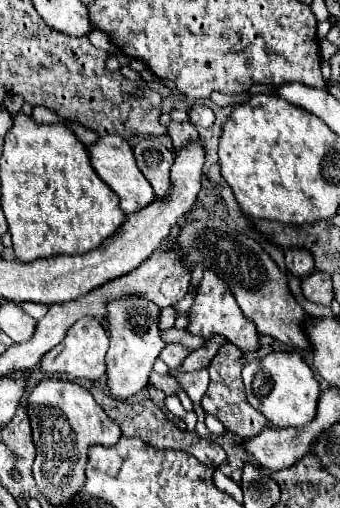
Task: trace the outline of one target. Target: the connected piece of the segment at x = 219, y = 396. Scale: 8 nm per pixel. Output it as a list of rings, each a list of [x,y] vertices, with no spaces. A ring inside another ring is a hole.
[[[226,343],[220,347],[220,351],[216,353],[216,357],[212,359],[208,371],[210,371],[210,385],[208,391],[204,395],[204,411],[218,417],[224,427],[244,439],[248,437],[256,437],[260,431],[264,431],[268,427],[268,419],[264,419],[264,415],[260,415],[246,399],[246,391],[244,391],[244,383],[240,377],[244,359],[242,359],[242,351],[232,345]]]

